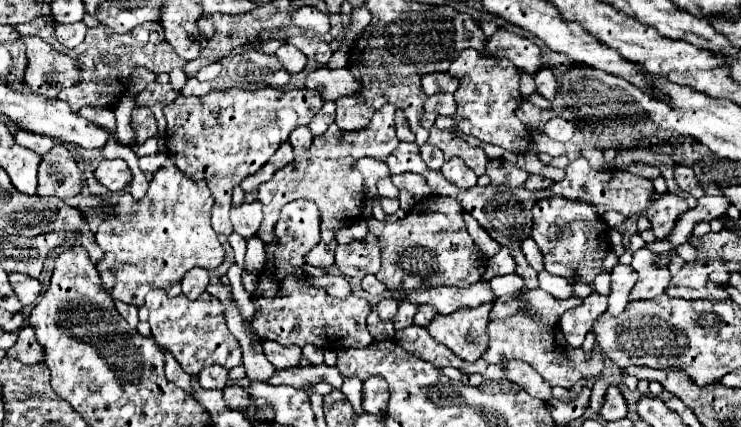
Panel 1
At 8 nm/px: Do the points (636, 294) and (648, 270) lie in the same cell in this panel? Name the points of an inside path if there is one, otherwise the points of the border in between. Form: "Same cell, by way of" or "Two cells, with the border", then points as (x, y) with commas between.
Same cell, by way of (640, 289)

